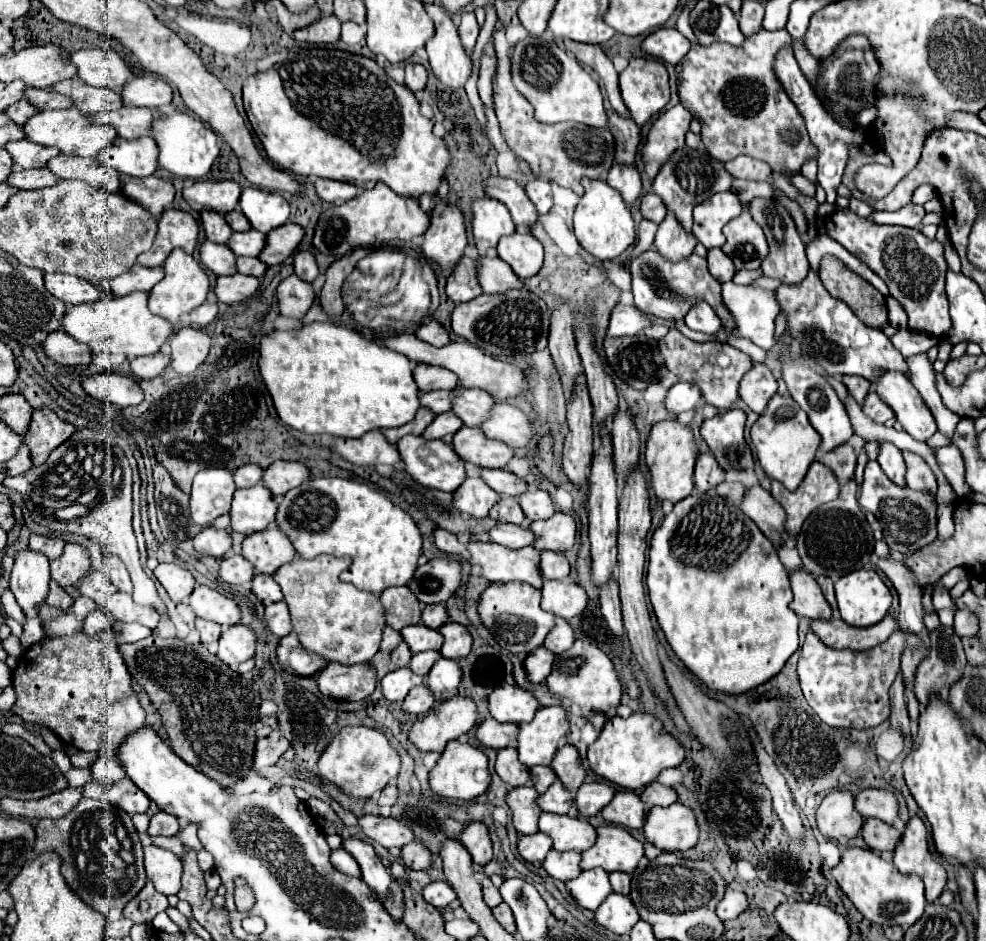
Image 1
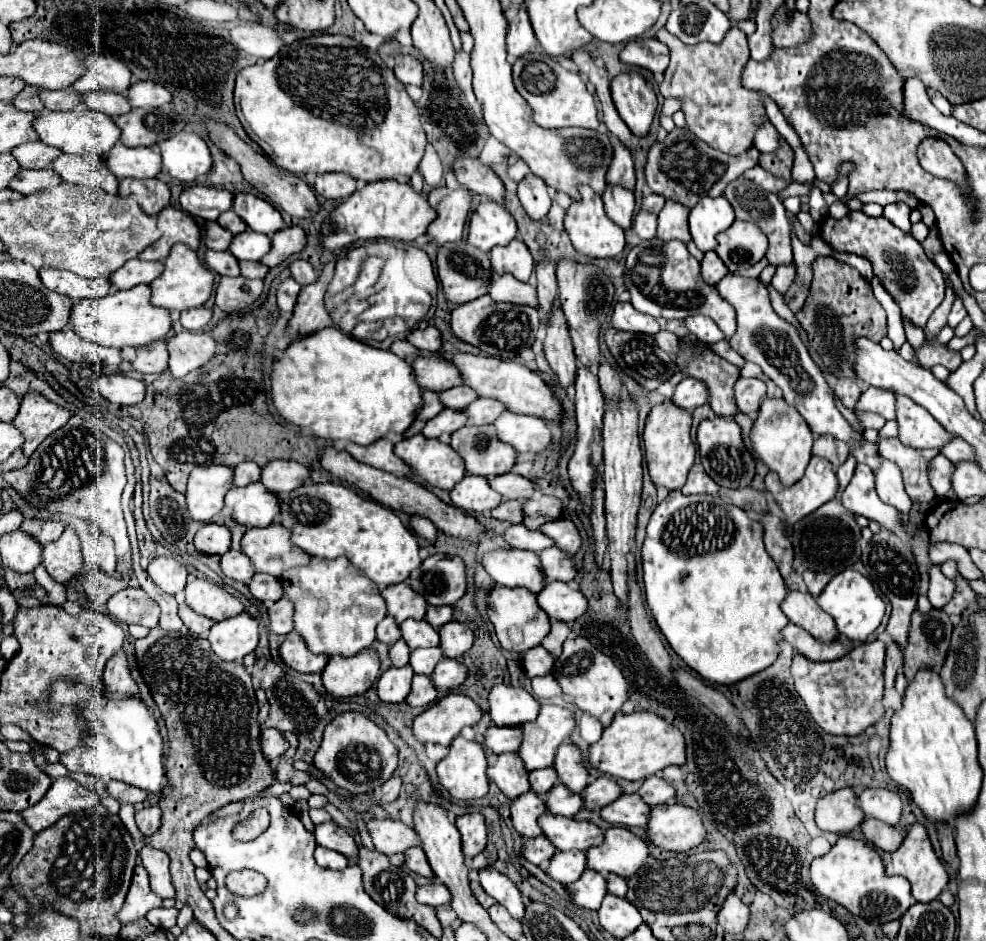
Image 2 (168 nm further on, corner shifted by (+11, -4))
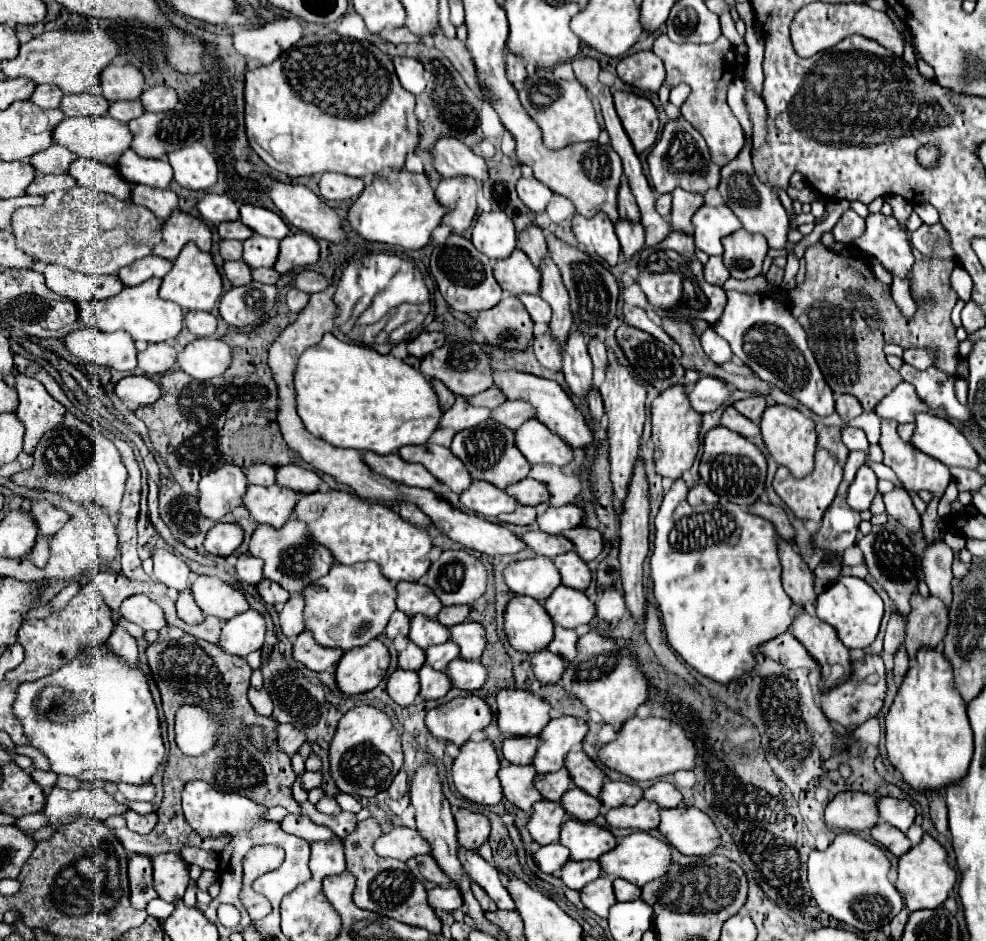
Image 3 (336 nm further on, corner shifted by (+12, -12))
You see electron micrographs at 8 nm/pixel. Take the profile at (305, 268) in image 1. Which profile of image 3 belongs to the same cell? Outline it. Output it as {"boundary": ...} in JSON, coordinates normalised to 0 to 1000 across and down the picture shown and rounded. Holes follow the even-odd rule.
{"boundary":[[[308,285],[302,293],[300,293],[300,306],[308,308],[310,312],[320,312],[320,310],[329,310],[335,304],[335,300],[323,291],[320,287]]]}

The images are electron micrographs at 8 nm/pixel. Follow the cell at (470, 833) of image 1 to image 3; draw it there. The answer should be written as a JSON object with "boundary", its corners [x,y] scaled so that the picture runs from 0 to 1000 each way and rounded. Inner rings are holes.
{"boundary":[[[462,861],[462,878],[465,878],[465,895],[471,901],[483,903],[487,901],[497,888],[497,874],[491,865],[477,863],[477,861]]]}

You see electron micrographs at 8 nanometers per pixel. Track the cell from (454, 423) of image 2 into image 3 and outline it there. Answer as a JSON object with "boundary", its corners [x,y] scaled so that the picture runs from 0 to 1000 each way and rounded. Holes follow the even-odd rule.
{"boundary":[[[465,421],[462,429],[450,438],[448,444],[448,455],[460,455],[462,459],[471,457],[471,455],[479,455],[491,446],[497,444],[497,436],[489,434],[489,431],[479,431],[475,427],[475,423]]]}

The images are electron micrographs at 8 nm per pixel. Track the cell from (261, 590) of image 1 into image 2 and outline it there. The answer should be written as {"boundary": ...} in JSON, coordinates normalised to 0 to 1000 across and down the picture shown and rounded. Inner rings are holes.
{"boundary":[[[259,610],[253,618],[253,627],[267,642],[281,640],[287,633],[283,616],[279,612],[273,612],[273,610]]]}

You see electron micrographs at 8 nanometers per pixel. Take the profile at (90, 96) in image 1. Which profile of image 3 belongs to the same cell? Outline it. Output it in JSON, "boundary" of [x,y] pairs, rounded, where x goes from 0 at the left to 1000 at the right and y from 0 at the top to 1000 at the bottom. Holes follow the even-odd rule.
{"boundary":[[[132,106],[132,108],[116,108],[110,117],[110,121],[122,130],[132,130],[134,125],[140,125],[146,121],[146,113],[142,106]]]}

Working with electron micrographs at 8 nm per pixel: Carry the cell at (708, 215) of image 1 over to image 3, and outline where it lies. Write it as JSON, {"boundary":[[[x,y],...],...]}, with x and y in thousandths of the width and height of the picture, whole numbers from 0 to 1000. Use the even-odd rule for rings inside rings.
{"boundary":[[[712,219],[704,232],[704,255],[706,264],[714,266],[716,270],[732,270],[732,253],[753,242],[753,236],[746,232],[746,227],[736,219]]]}

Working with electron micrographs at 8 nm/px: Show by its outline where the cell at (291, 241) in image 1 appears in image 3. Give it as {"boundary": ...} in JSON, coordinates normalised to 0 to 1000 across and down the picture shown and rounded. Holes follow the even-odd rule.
{"boundary":[[[300,247],[290,251],[284,257],[284,274],[280,278],[280,289],[290,291],[298,285],[312,285],[320,281],[325,274],[325,261],[323,255],[312,251],[310,247]]]}

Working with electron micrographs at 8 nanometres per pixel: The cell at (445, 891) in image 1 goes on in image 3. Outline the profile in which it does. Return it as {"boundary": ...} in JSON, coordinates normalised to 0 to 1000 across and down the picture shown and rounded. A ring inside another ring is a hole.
{"boundary":[[[442,942],[440,946],[434,948],[434,959],[438,965],[448,965],[448,967],[462,967],[462,965],[469,965],[471,956],[469,956],[469,950],[462,942],[454,942],[454,944],[448,944],[448,942]]]}

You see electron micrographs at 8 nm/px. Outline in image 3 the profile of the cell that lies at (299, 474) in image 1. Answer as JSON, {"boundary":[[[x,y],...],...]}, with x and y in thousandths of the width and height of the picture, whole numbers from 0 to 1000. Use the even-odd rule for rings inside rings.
{"boundary":[[[292,493],[292,495],[282,497],[280,514],[296,519],[300,523],[314,525],[314,523],[320,523],[325,519],[327,508],[320,502],[316,502],[316,499],[310,499],[310,497],[300,495],[300,493]]]}

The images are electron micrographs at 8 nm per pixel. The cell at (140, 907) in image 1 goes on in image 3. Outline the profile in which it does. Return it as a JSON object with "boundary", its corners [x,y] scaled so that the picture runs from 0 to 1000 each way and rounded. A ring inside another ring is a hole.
{"boundary":[[[130,908],[130,933],[132,933],[132,959],[144,967],[154,954],[160,954],[154,933],[154,912],[148,908]]]}

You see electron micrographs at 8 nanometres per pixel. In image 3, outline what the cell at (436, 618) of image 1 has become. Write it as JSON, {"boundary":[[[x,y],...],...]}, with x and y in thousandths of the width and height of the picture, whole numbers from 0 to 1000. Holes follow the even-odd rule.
{"boundary":[[[473,642],[452,644],[444,652],[444,661],[456,667],[456,665],[462,665],[462,663],[469,663],[471,659],[475,659],[475,652],[477,652],[477,644],[473,644]]]}

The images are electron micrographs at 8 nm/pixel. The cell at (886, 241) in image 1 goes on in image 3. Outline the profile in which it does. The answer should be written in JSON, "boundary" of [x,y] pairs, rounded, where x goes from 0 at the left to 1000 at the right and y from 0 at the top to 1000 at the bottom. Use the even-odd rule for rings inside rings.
{"boundary":[[[884,227],[878,232],[878,247],[866,257],[874,268],[886,270],[905,291],[923,293],[927,272],[921,255],[921,247],[911,238],[907,230]]]}

